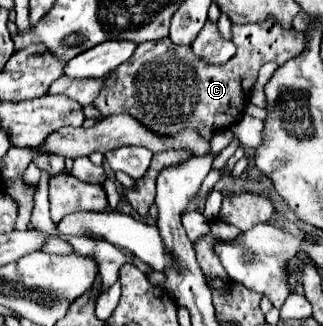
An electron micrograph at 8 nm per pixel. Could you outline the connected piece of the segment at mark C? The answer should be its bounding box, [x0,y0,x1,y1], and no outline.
[93,20,307,140]

